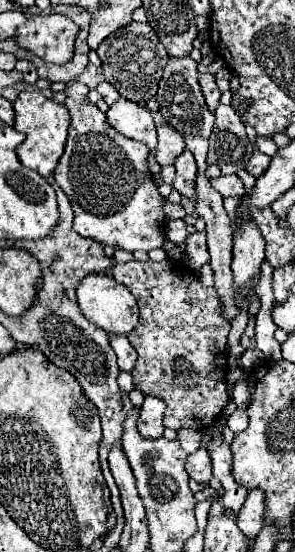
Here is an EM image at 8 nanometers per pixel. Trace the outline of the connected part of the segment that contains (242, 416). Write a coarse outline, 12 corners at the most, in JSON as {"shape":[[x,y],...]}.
{"shape":[[234,410],[226,424],[232,432],[248,428],[248,416],[244,410]]}

